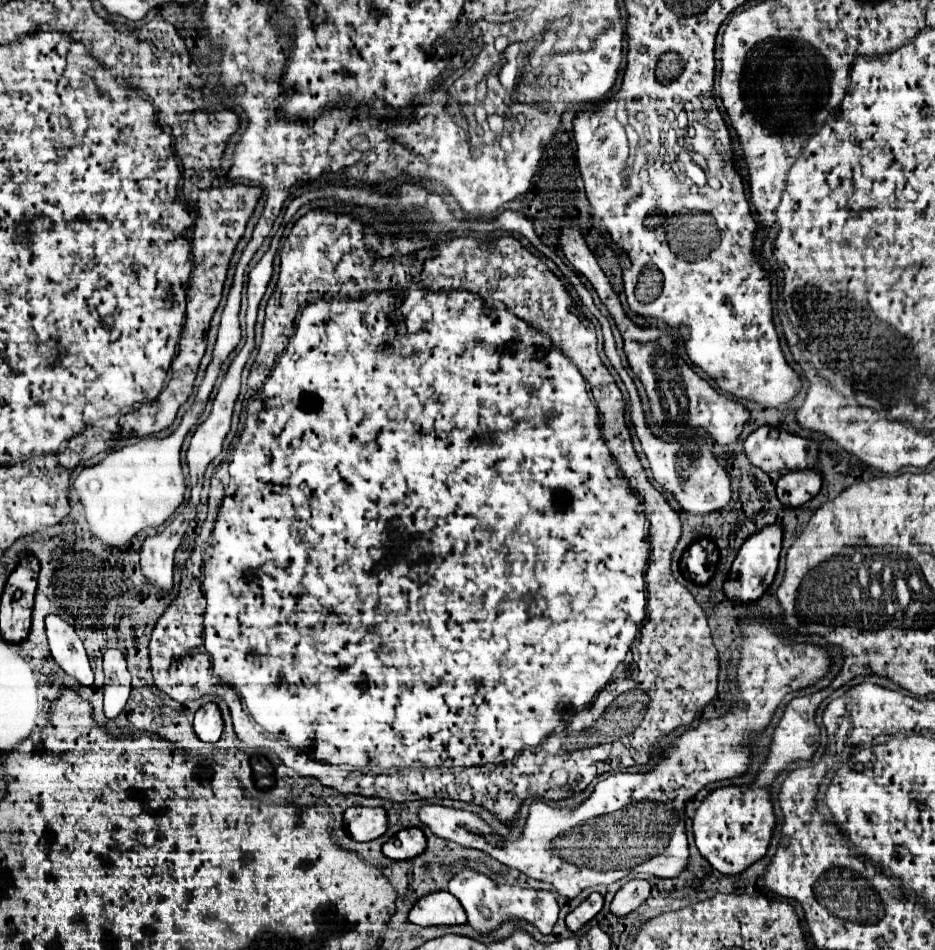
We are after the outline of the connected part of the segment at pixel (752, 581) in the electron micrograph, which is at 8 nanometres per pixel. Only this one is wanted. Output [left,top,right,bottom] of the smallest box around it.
[724,524,784,602]

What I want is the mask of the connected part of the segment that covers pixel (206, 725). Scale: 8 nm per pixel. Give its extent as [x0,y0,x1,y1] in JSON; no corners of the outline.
[194,702,222,742]

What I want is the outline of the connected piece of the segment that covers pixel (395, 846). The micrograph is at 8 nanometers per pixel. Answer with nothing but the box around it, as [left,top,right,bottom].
[382,828,426,860]

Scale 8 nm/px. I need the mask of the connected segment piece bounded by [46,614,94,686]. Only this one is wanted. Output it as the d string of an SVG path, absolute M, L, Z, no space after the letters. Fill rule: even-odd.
M56 614L46 616L46 634L50 642L50 652L56 664L70 676L74 676L80 684L92 684L94 674L84 650L82 640L76 630Z

